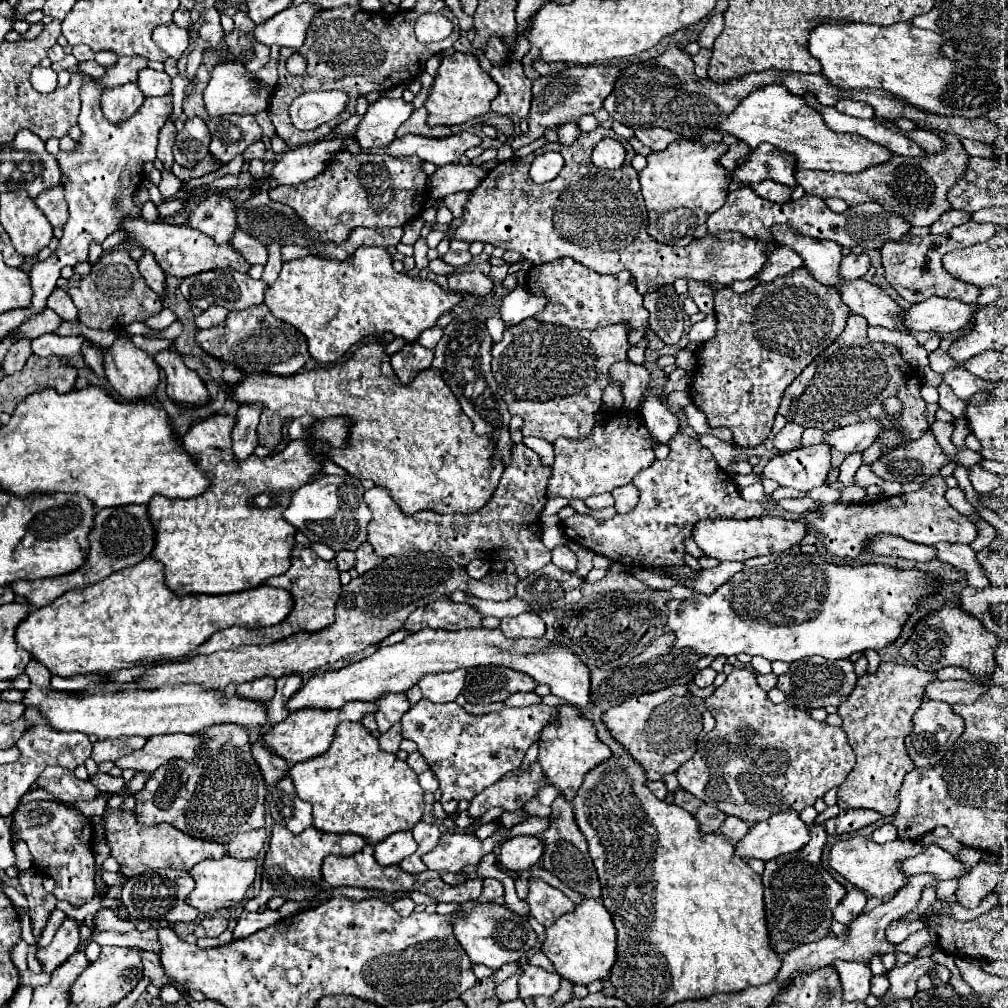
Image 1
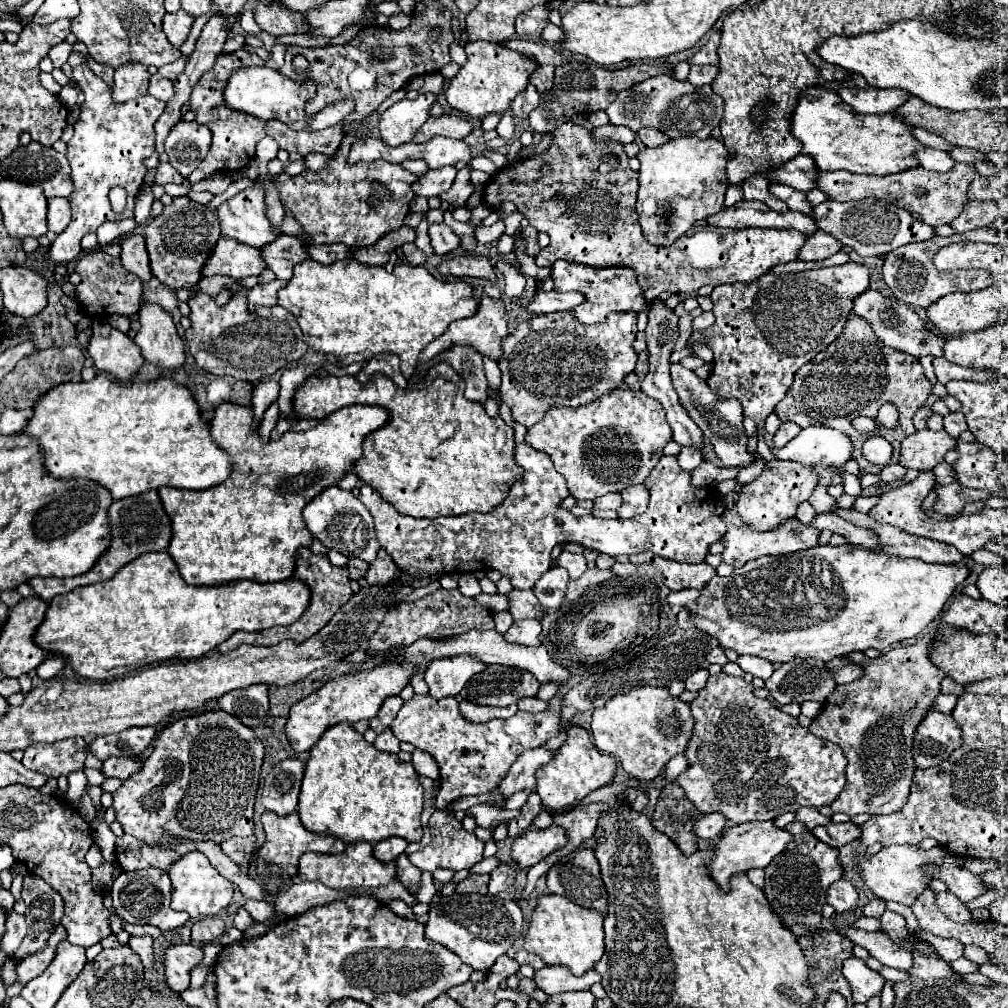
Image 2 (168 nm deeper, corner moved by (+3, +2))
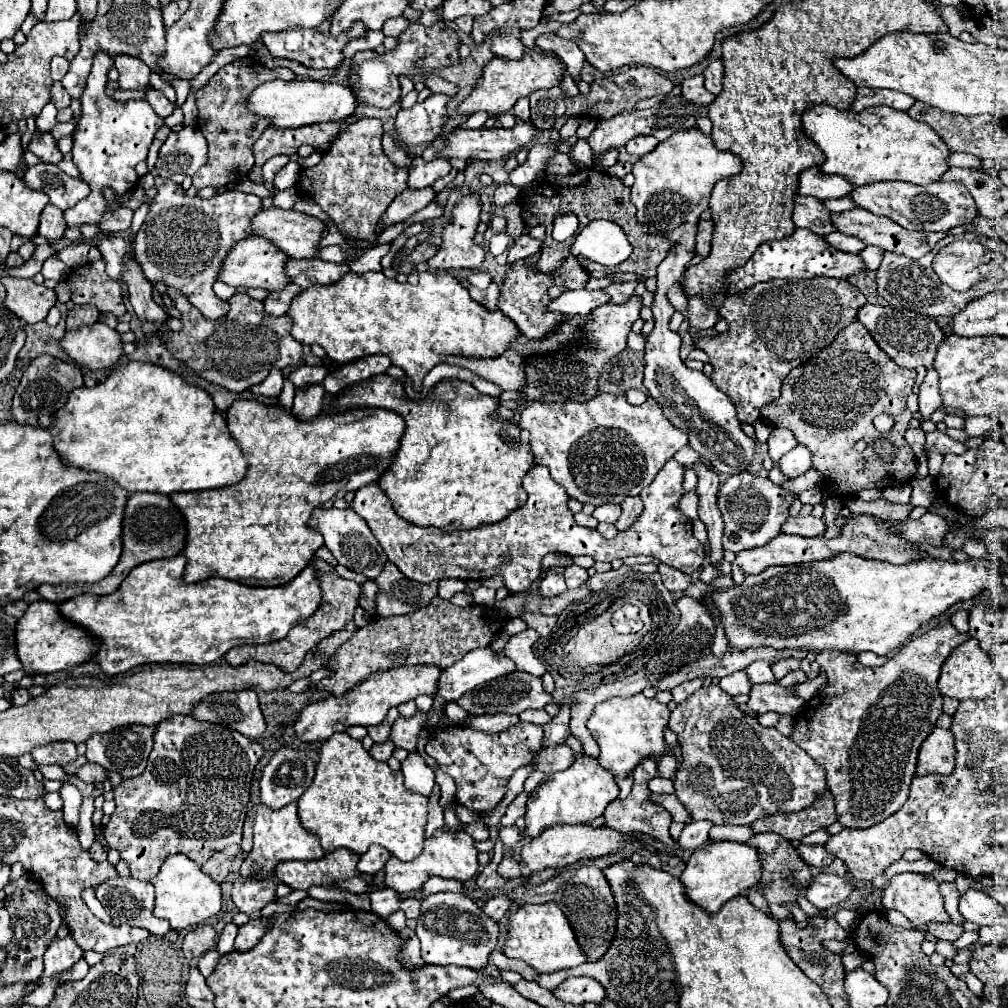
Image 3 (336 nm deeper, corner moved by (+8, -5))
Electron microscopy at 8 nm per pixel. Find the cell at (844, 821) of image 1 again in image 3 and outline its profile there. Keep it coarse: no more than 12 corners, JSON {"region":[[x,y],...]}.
{"region":[[804,846],[796,852],[810,866],[826,866],[834,860],[834,854],[826,846]]}

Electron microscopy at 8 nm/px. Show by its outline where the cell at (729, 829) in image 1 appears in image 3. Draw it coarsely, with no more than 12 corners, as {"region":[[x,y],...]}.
{"region":[[690,822],[678,844],[696,850],[708,840],[712,822]]}

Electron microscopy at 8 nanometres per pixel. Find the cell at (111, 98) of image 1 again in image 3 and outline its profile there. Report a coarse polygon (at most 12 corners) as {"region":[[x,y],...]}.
{"region":[[114,58],[120,90],[146,90],[150,70],[138,58]]}

